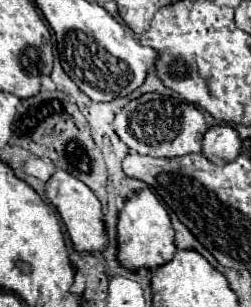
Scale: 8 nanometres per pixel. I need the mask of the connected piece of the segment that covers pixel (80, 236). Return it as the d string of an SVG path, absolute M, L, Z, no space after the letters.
M57 169L55 175L45 185L45 197L59 211L59 215L67 227L69 239L73 241L73 247L77 251L101 251L101 249L105 249L107 235L105 235L105 225L103 225L101 203L85 183L81 183L79 179L75 179L67 171Z

